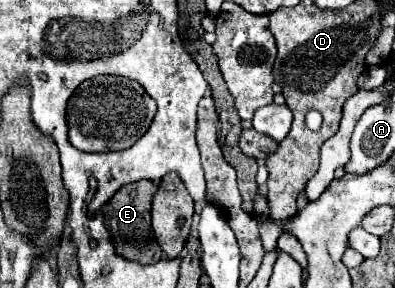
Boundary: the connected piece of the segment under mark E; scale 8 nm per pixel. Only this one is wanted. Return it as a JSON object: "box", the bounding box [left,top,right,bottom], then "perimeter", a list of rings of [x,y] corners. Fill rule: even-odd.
{"box":[103,181,163,265],"perimeter":[[[137,181],[121,187],[109,203],[103,205],[103,215],[105,215],[105,227],[111,233],[111,241],[115,245],[115,253],[129,259],[137,261],[143,265],[157,263],[163,255],[161,247],[155,241],[153,229],[151,229],[151,199],[157,191],[157,185],[153,181]]]}

